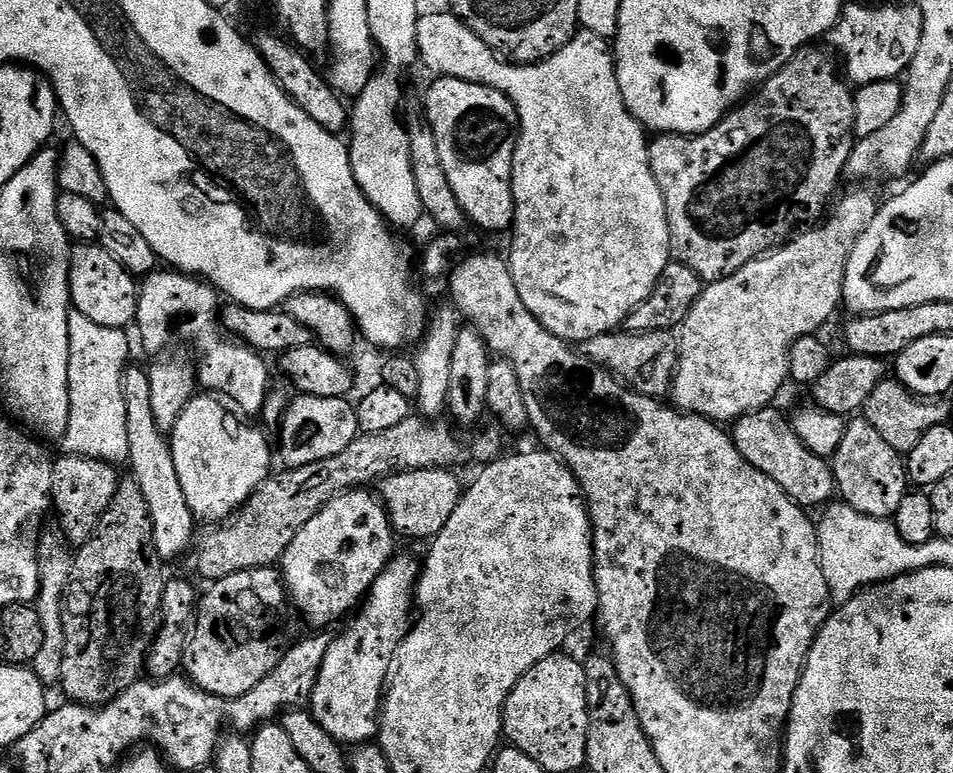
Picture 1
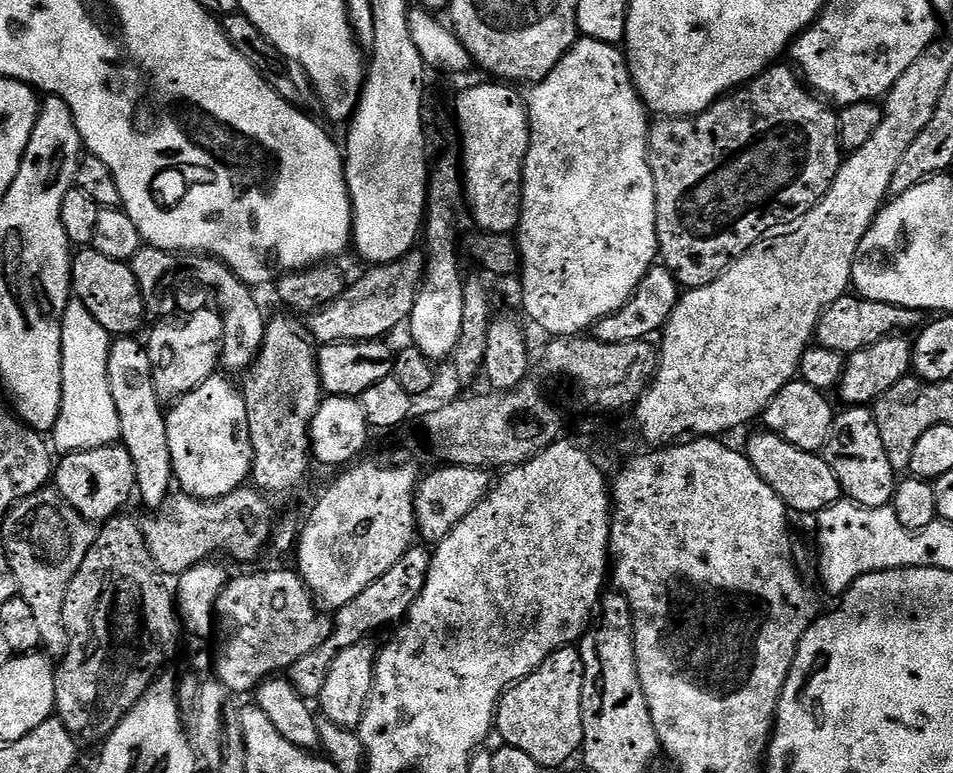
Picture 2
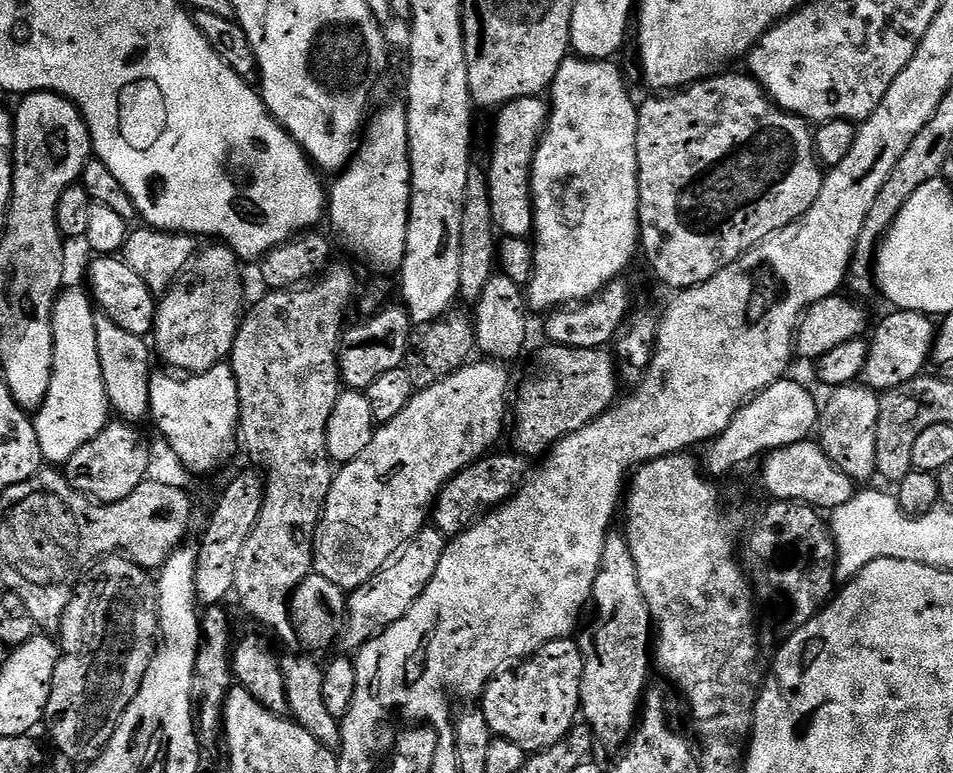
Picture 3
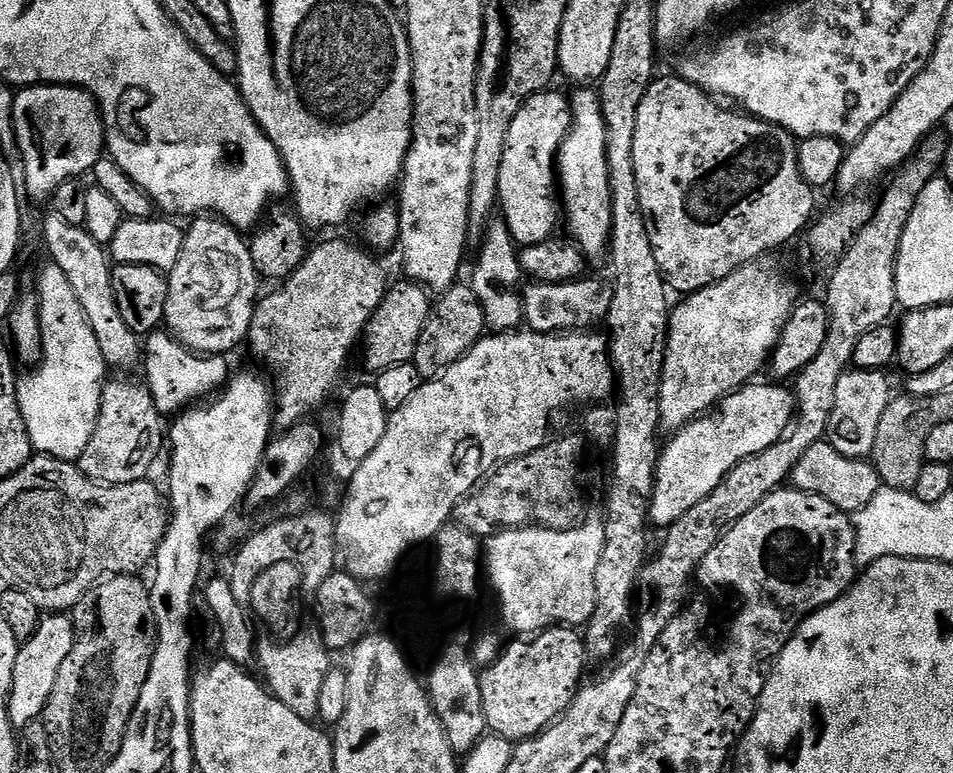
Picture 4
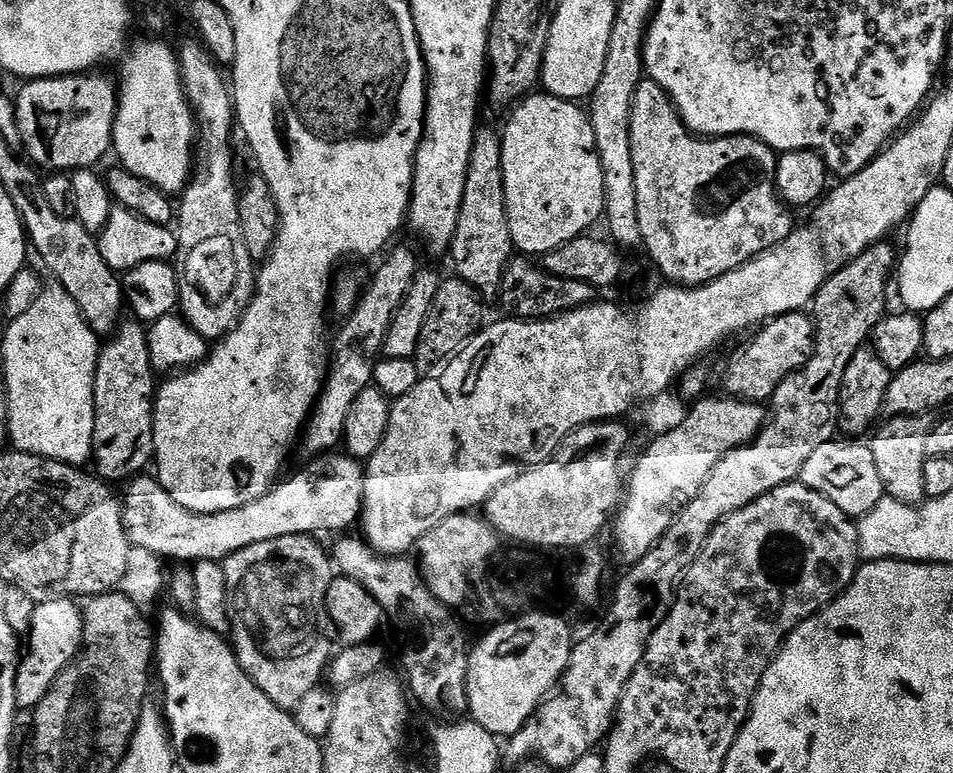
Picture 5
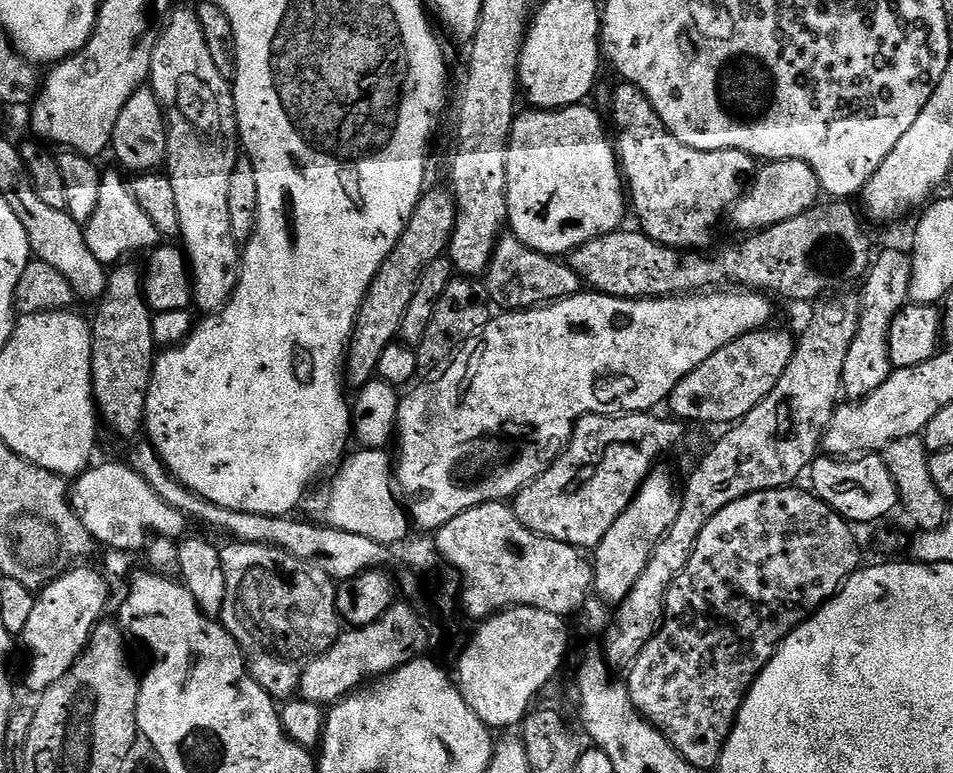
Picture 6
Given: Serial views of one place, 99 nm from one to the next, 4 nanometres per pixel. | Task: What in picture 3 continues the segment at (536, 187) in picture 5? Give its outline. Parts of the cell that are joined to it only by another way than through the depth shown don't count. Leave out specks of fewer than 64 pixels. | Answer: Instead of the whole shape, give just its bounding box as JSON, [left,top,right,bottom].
[486,96,550,237]

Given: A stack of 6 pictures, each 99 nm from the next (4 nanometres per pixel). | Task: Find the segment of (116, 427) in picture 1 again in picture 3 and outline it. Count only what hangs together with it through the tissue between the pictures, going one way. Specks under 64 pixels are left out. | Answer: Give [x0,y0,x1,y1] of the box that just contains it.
[34,287,110,466]

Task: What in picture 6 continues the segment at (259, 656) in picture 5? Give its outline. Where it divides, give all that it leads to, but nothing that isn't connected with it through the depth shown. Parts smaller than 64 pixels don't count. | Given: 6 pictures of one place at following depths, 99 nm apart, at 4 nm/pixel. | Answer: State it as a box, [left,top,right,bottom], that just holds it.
[219,542,342,698]

